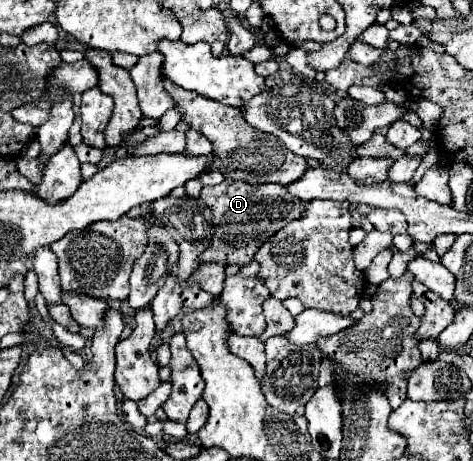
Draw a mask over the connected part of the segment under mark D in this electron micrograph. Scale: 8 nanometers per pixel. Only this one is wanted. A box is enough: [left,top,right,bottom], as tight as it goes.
[199,179,305,265]

